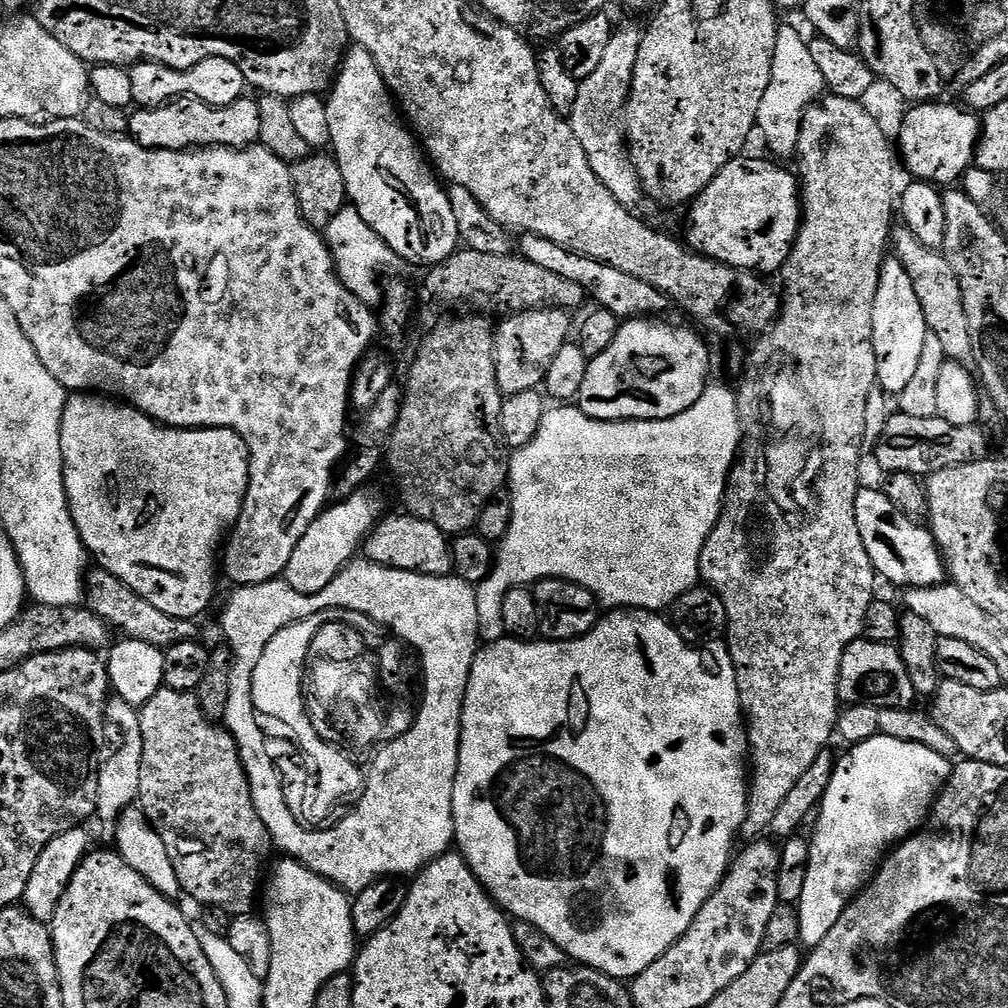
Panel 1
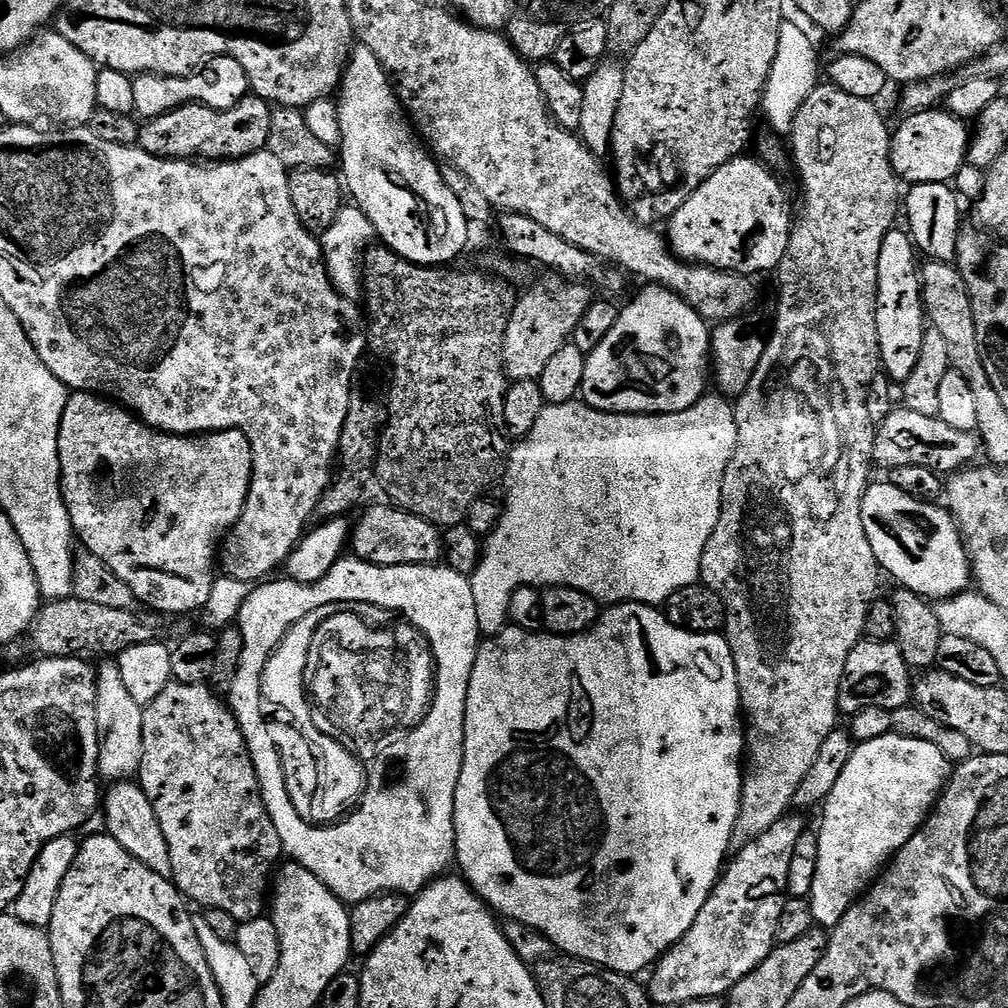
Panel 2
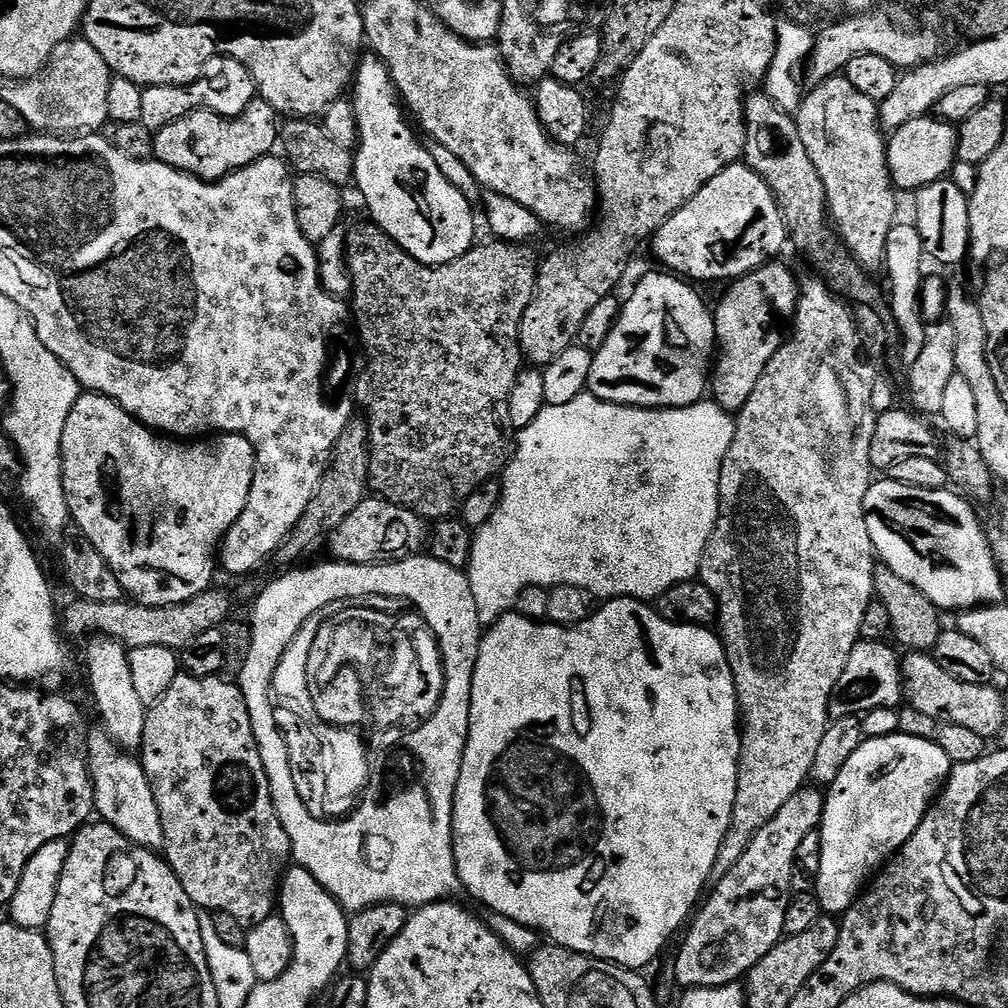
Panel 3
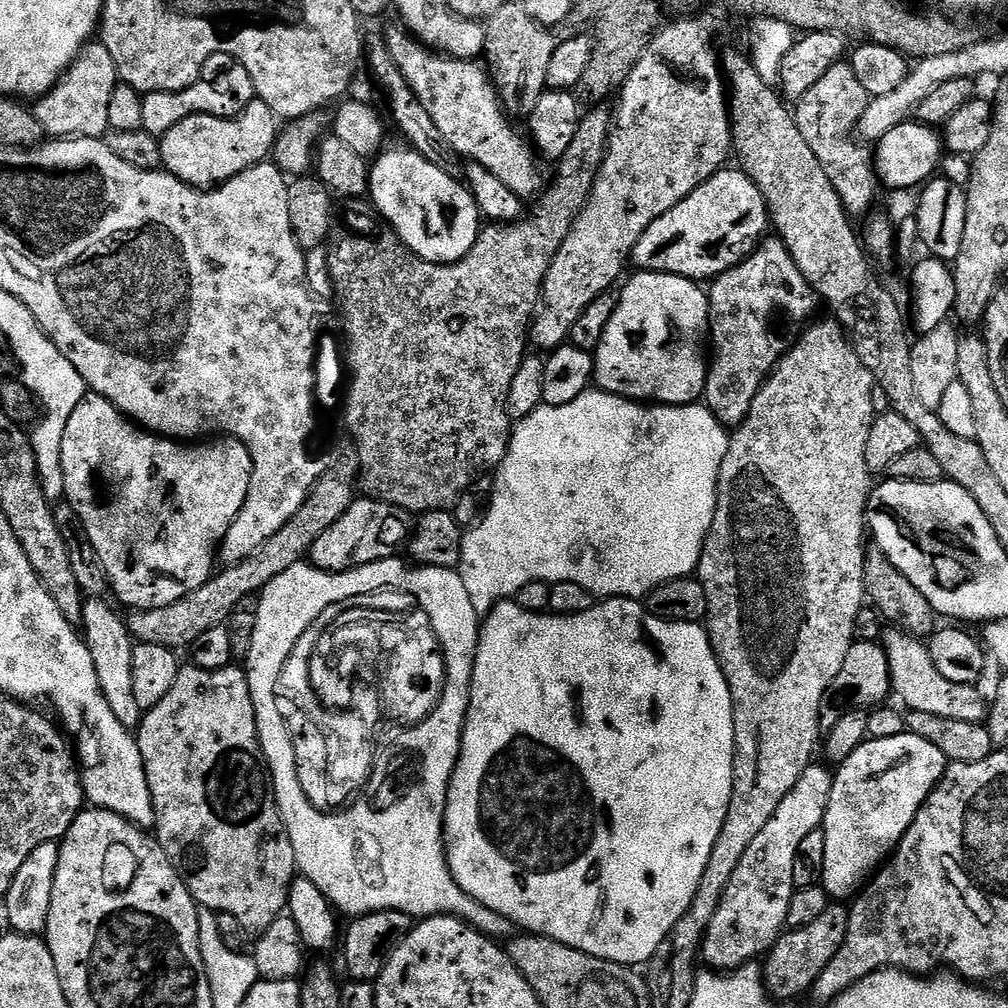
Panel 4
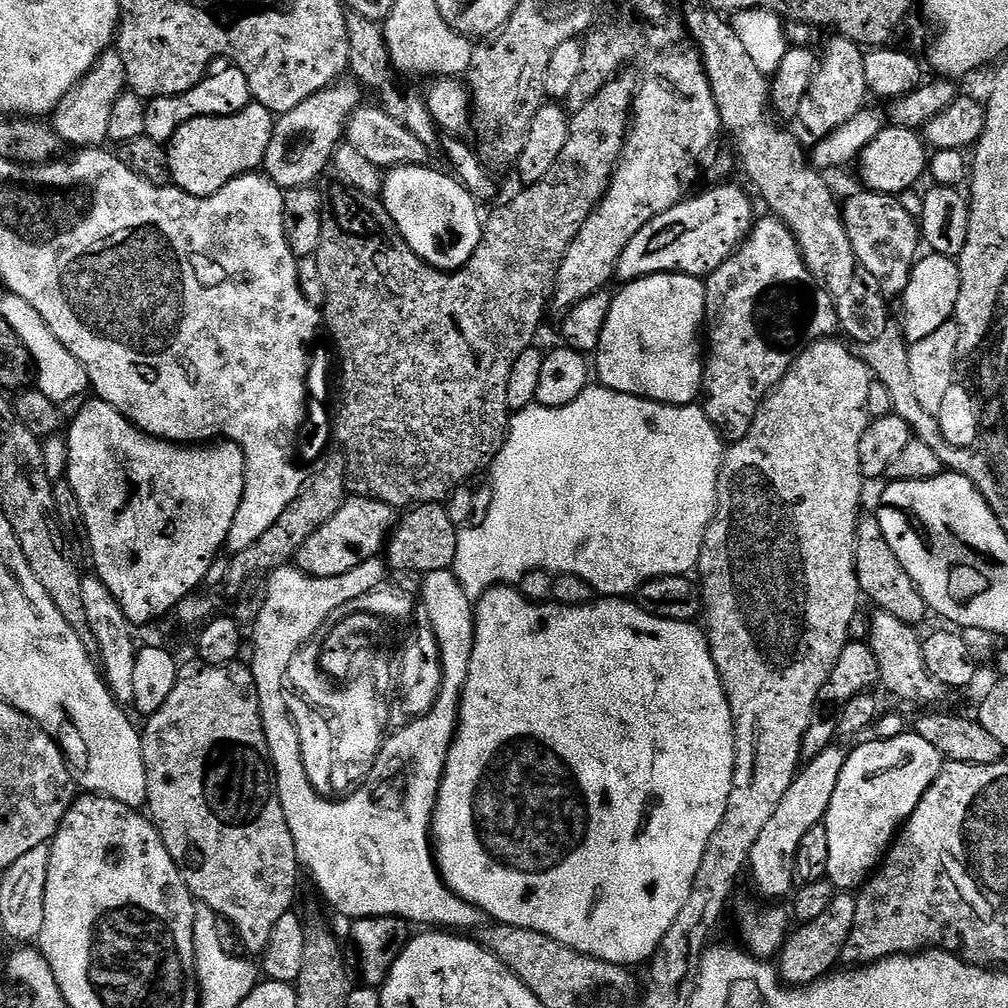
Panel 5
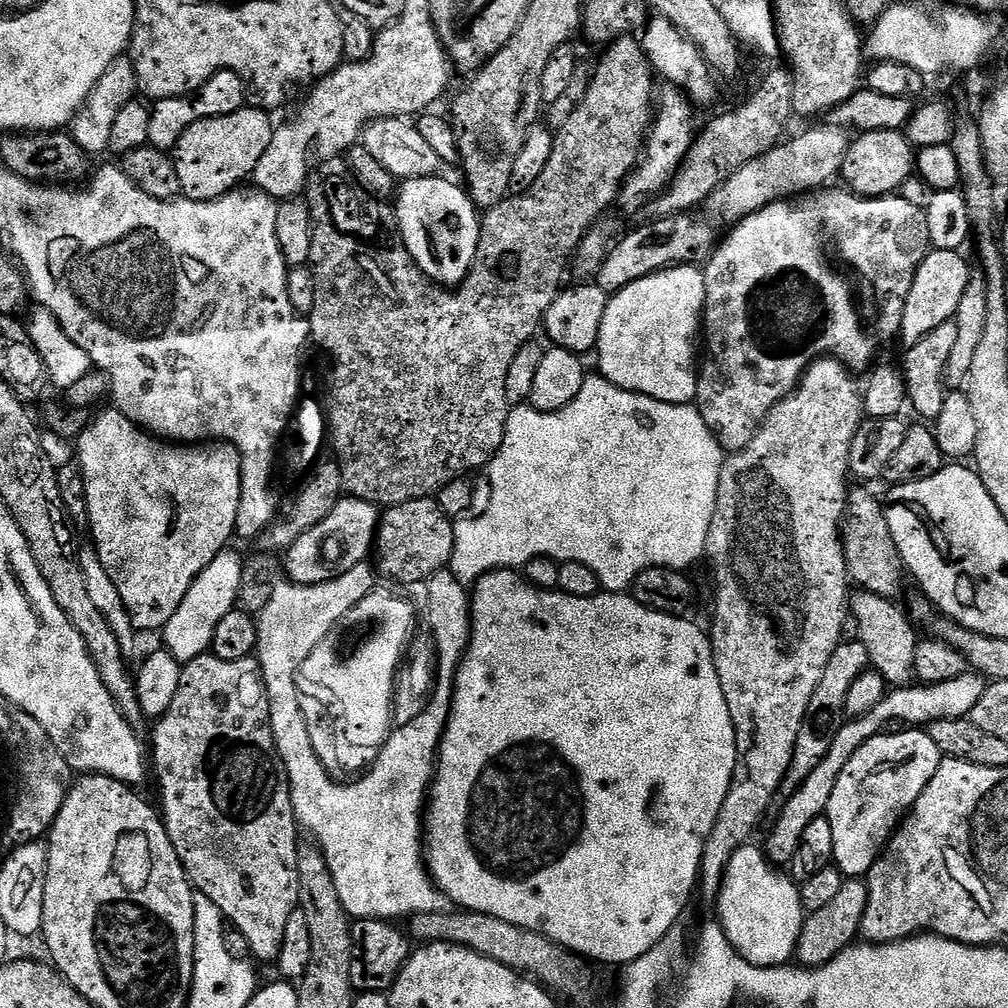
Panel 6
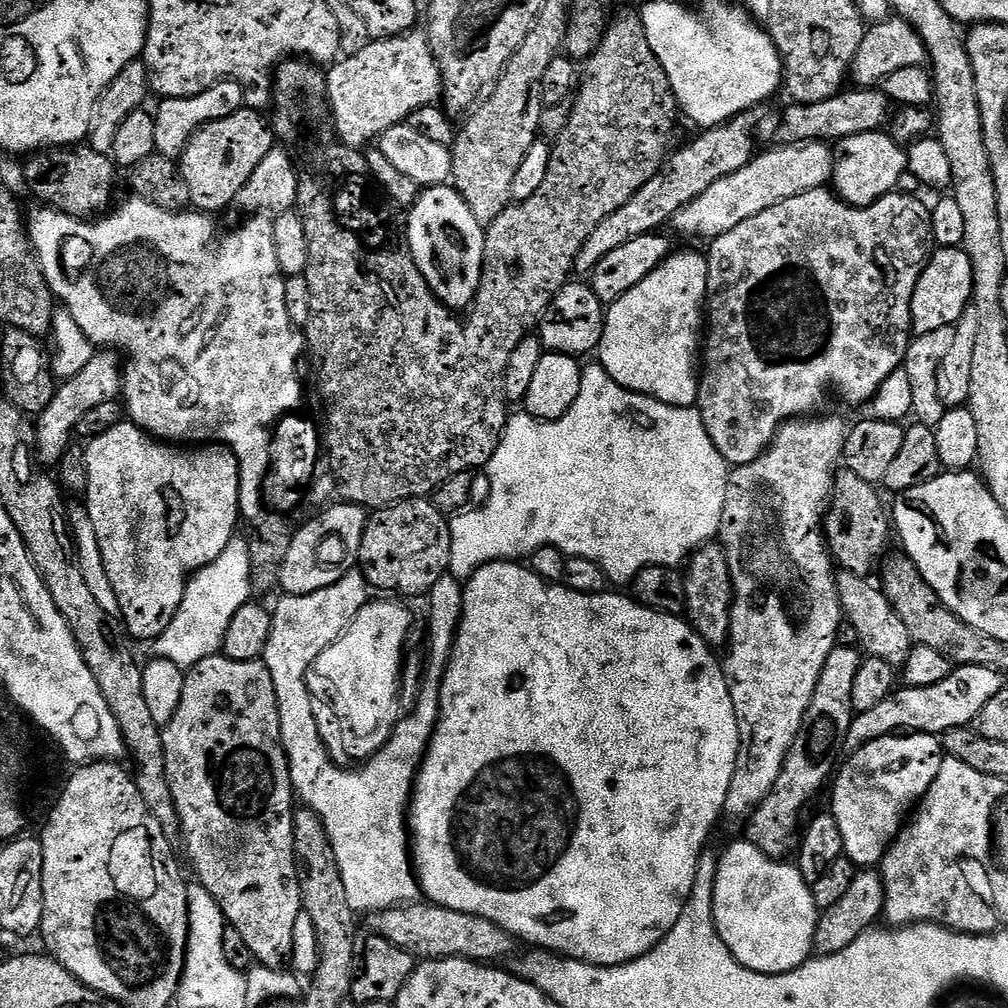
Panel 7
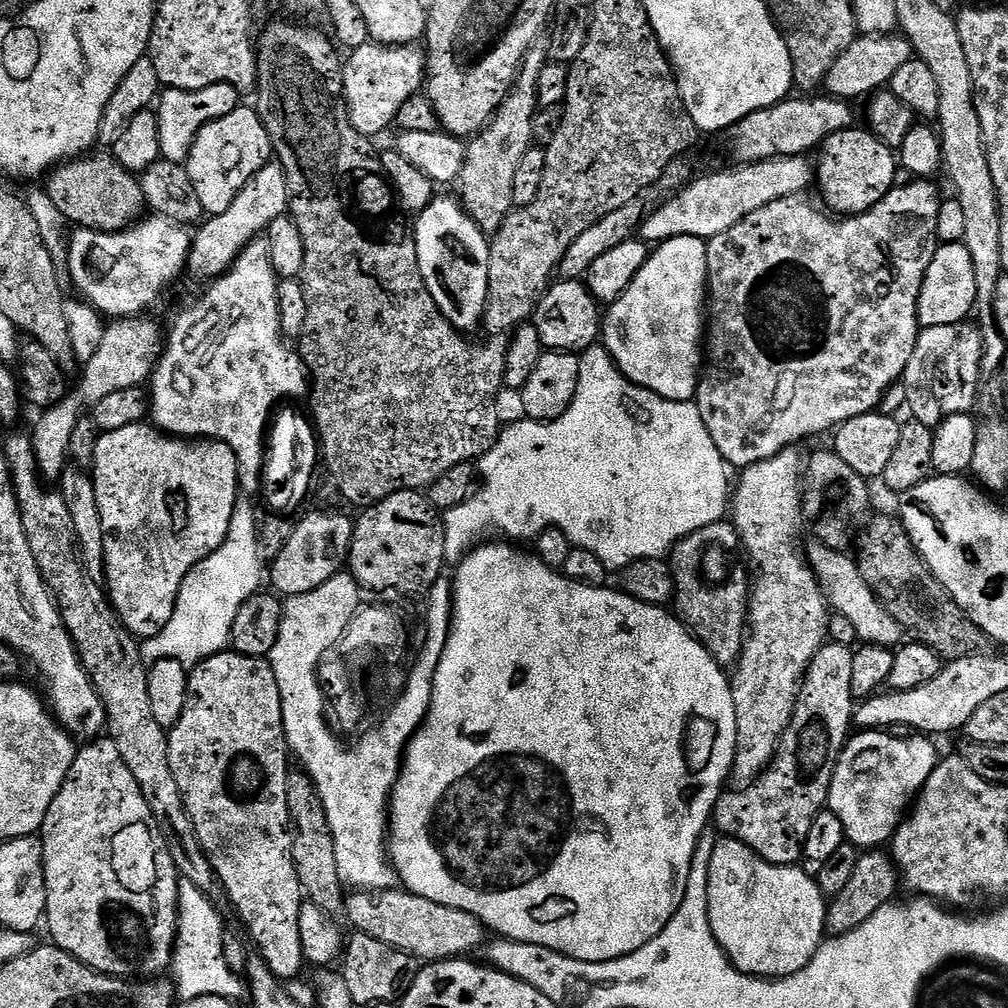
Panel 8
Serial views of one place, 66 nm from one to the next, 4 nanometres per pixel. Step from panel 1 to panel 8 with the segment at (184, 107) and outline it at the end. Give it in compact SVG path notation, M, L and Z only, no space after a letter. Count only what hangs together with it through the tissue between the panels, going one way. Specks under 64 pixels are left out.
M238 107L230 114L202 126L192 143L186 167L203 211L208 216L226 214L226 210L230 210L230 202L238 198L246 182L250 182L250 178L254 178L254 174L258 174L258 170L262 170L273 156L266 126L262 126L255 107Z

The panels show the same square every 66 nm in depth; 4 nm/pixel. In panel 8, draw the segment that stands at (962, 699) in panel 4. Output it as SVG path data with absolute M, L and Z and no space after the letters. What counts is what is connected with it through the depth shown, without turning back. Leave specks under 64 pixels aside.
M812 542L812 545L807 545L806 555L818 578L824 597L828 599L829 609L854 625L857 641L895 649L905 639L904 629L892 617L890 610L886 610L886 606L876 597L874 590L866 586L866 578L862 578L859 563L853 557L851 560L848 552L839 552L822 543Z

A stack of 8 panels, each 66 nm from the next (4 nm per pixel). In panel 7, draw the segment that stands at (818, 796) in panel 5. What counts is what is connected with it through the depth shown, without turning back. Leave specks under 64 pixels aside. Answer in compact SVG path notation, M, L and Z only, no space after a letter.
M962 664L953 667L952 672L942 682L921 688L897 687L878 706L865 712L855 713L852 725L844 733L842 748L851 754L857 748L872 740L881 740L903 730L908 734L943 734L955 728L967 728L979 717L980 711L1006 686L1005 673L996 672L986 666Z

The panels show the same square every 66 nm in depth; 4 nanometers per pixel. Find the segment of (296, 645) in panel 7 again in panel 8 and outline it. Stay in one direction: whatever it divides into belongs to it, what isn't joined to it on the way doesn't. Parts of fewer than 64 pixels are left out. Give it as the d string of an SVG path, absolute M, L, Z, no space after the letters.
M347 571L338 573L322 586L310 590L306 594L289 596L283 601L282 622L278 630L278 642L274 642L274 650L270 663L274 670L274 678L278 682L278 694L282 698L282 722L284 723L284 737L288 739L288 751L293 757L300 759L299 767L307 772L312 785L316 787L326 810L326 818L330 822L330 830L334 834L334 854L338 854L338 870L340 878L349 889L361 892L387 892L395 889L398 884L396 869L390 863L388 841L388 821L390 819L390 801L392 788L400 776L400 765L404 758L404 750L412 740L412 736L424 723L426 714L430 710L430 698L434 694L434 674L438 670L438 662L442 658L442 650L448 641L448 627L452 625L452 580L441 578L437 580L430 593L432 608L430 617L433 620L433 642L430 650L425 650L420 665L412 675L410 695L394 709L394 714L381 732L368 736L356 752L347 753L340 749L336 740L330 734L322 718L322 710L326 705L326 697L318 690L320 676L316 667L320 659L333 651L336 644L340 643L344 631L362 607L362 589L356 579Z

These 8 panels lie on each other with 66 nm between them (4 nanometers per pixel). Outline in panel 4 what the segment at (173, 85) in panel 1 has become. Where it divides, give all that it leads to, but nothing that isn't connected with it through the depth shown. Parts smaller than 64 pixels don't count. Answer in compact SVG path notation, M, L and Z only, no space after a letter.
M233 67L232 76L220 72L213 80L201 78L186 90L177 92L150 92L142 102L142 128L151 136L166 135L173 126L178 126L182 118L191 116L239 116L251 104L254 96L250 91L250 81L244 74L244 69Z

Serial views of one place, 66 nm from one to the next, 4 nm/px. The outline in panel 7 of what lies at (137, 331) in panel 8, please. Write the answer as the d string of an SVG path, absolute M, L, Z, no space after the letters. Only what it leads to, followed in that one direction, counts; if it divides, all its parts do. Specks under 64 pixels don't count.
M96 350L86 366L71 373L55 389L53 400L39 414L36 425L36 450L41 465L59 465L63 452L74 440L72 430L76 430L80 419L88 410L107 400L116 400L122 392L122 360L115 351Z

